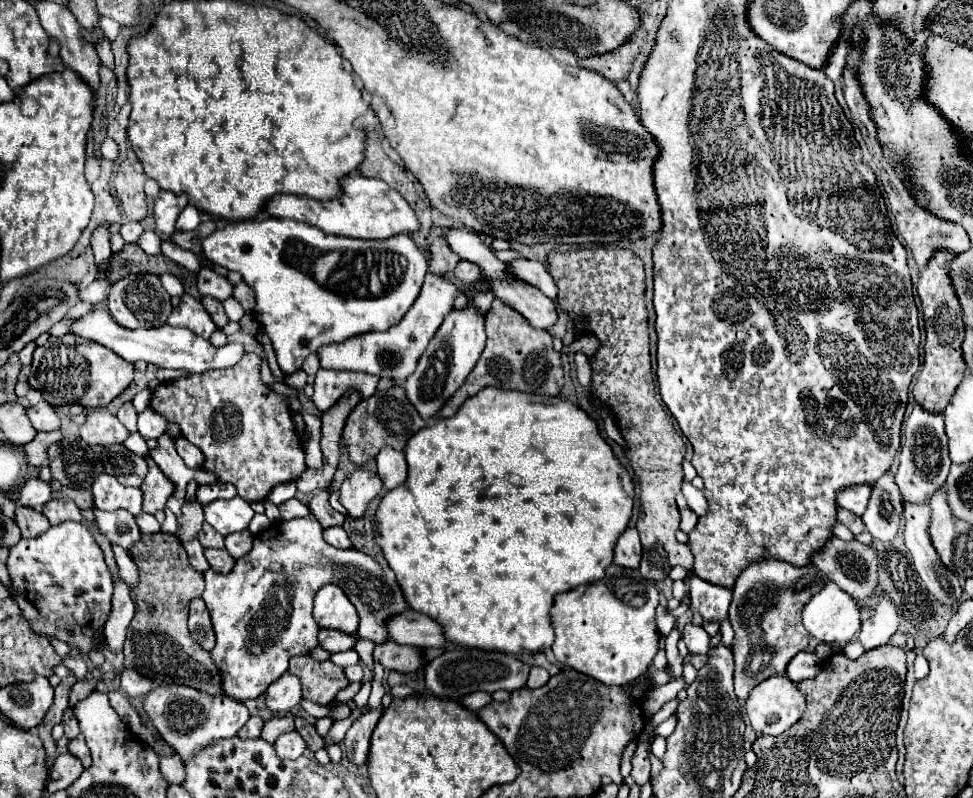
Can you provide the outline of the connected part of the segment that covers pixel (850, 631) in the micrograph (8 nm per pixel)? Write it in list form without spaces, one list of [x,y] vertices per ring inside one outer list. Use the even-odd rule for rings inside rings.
[[[828,582],[802,610],[802,624],[808,634],[826,644],[848,644],[860,630],[860,608],[852,596],[842,592],[834,582]]]

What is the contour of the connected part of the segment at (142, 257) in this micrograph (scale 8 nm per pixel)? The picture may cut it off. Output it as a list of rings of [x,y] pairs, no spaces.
[[[126,244],[120,252],[112,254],[110,260],[104,266],[98,268],[98,274],[106,276],[110,280],[110,284],[116,284],[118,280],[122,280],[128,274],[140,274],[140,272],[148,272],[148,274],[170,272],[170,274],[180,278],[180,282],[184,284],[184,290],[190,296],[200,298],[200,292],[196,288],[196,274],[194,272],[188,272],[186,268],[182,268],[174,260],[166,258],[164,254],[150,256],[138,244]]]

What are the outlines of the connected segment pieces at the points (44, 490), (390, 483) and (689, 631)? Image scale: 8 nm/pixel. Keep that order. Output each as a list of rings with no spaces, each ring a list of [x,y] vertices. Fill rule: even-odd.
[[[30,478],[24,482],[20,490],[20,504],[28,508],[40,508],[50,500],[50,484],[42,482],[40,478]]]
[[[384,446],[376,456],[376,464],[378,464],[378,476],[384,482],[386,490],[392,490],[392,488],[404,484],[404,480],[406,480],[404,452]]]
[[[686,622],[684,628],[682,628],[682,636],[684,636],[686,646],[688,646],[690,652],[700,654],[700,652],[710,650],[710,636],[702,626],[698,626],[694,622]]]

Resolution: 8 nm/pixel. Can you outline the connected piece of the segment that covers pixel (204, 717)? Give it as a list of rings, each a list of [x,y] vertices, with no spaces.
[[[180,684],[156,686],[152,692],[148,692],[148,696],[144,696],[144,712],[152,720],[160,738],[180,756],[182,762],[190,760],[196,752],[222,738],[236,736],[236,732],[250,718],[248,708],[238,700],[230,700],[226,696],[210,696]]]

